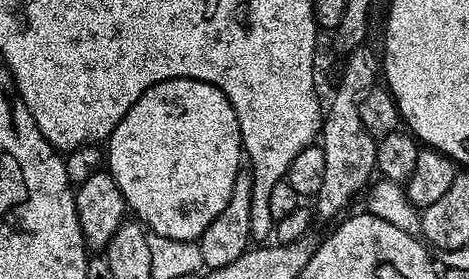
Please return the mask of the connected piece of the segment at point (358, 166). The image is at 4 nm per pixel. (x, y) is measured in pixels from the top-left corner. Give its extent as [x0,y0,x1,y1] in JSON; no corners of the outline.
[315,46,381,218]

